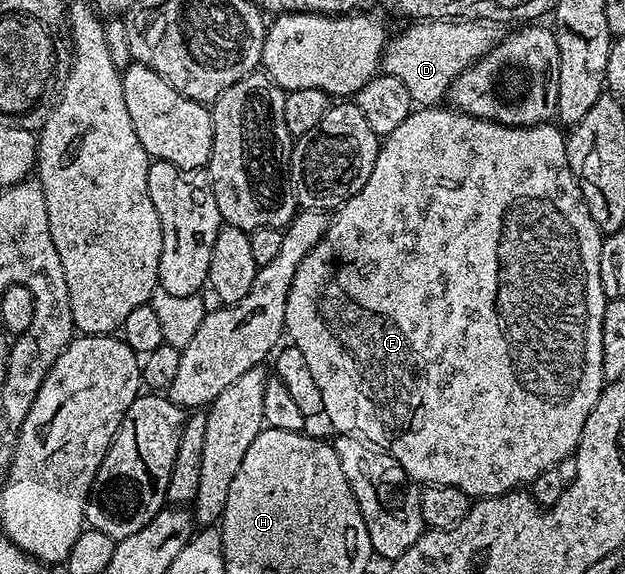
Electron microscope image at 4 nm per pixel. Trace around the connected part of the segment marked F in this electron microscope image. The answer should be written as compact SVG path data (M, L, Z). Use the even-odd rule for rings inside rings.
M447 105L412 110L411 115L405 117L405 121L401 121L401 125L397 125L397 129L393 129L393 133L389 133L380 142L377 161L373 165L373 173L369 173L369 181L365 181L365 185L361 185L358 193L345 200L342 207L334 212L321 242L297 267L293 285L287 294L285 335L290 346L301 349L305 361L309 364L309 370L312 371L317 386L321 389L323 415L331 422L332 432L340 435L356 435L358 439L372 443L374 447L382 447L399 462L408 480L416 479L419 485L456 487L475 501L485 499L488 495L504 495L516 489L526 488L538 475L545 473L545 469L557 465L557 461L565 457L576 454L581 429L585 429L585 421L589 421L589 413L593 410L593 405L597 405L597 397L601 397L605 386L602 375L602 318L608 302L601 287L600 274L601 247L605 235L590 216L589 205L586 204L578 181L571 172L569 159L566 157L566 143L564 132L551 123L539 123L536 127L506 127L500 123L490 123L488 119L478 119L463 111L456 111Z

